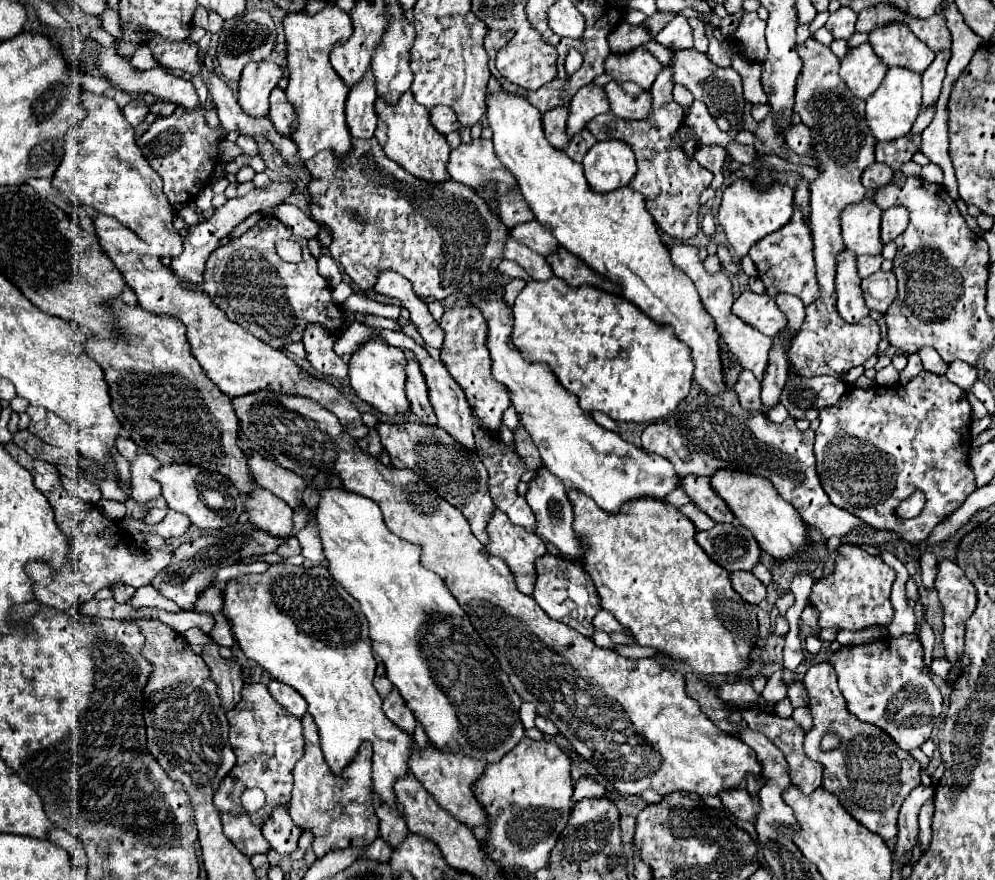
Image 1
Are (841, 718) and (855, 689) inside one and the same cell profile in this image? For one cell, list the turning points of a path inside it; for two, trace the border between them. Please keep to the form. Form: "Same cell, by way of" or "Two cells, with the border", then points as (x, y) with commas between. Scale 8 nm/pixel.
Two cells, with the border (829, 660), (834, 670), (836, 670), (838, 686), (846, 699), (848, 710), (856, 718), (862, 720), (862, 722), (869, 722), (881, 728)

